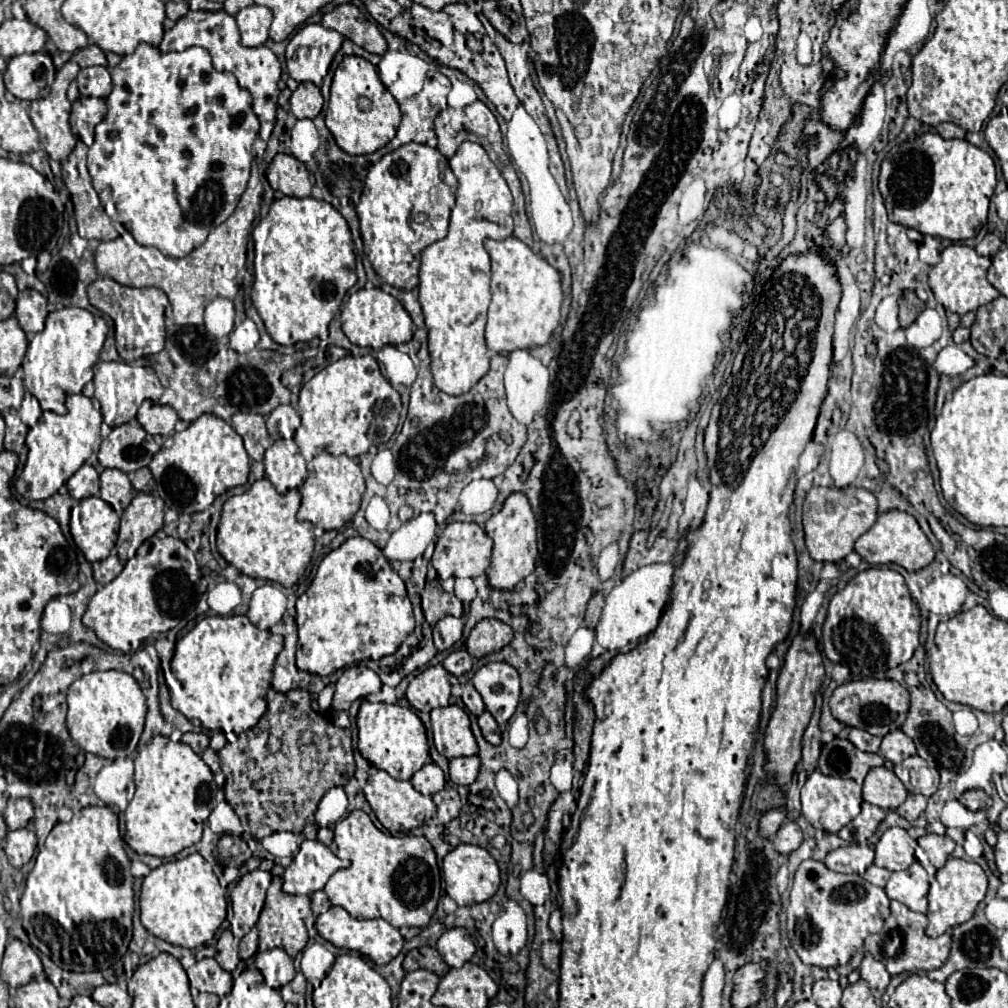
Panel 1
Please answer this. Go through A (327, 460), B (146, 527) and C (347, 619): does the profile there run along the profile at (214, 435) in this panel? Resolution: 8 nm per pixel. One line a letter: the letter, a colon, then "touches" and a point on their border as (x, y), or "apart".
A: apart
B: touches (162, 499)
C: apart

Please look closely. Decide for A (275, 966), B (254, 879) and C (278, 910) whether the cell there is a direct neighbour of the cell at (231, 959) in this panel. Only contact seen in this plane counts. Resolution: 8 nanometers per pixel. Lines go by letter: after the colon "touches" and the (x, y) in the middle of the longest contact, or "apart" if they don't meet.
A: apart
B: touches (233, 934)
C: apart

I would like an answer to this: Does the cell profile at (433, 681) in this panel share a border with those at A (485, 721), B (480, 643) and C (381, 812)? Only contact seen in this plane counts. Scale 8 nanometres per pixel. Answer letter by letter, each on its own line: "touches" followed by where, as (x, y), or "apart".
A: apart
B: apart
C: apart

